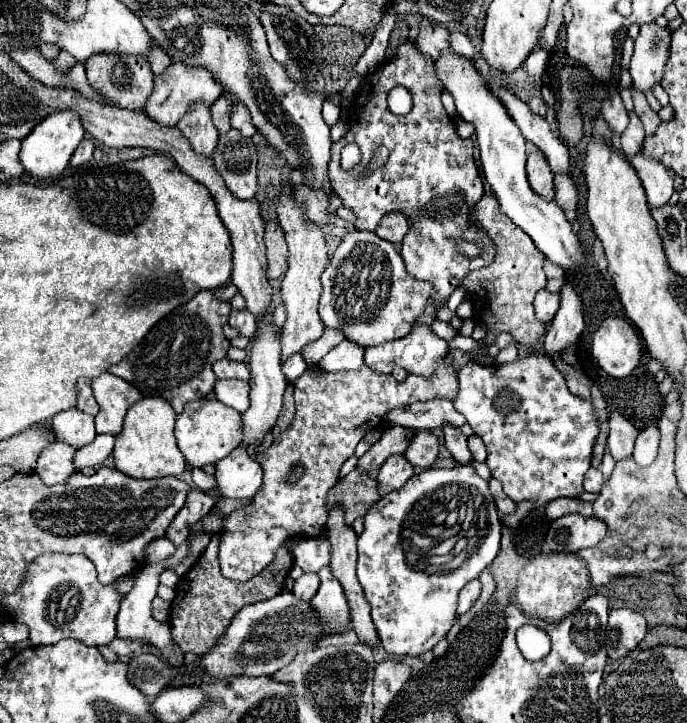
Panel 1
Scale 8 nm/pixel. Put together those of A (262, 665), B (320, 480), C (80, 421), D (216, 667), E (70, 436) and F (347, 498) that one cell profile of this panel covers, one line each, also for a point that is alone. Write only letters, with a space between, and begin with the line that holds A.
A D
B
C E
F

